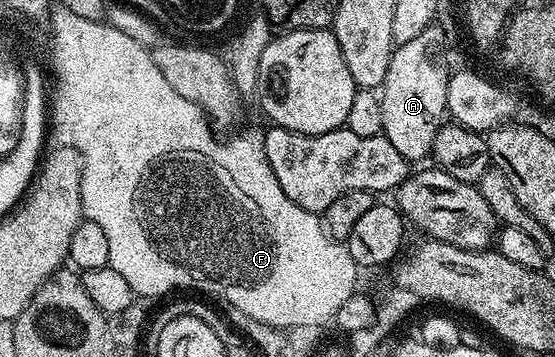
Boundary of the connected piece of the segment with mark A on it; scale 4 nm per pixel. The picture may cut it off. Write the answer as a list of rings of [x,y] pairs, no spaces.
[[[427,27],[414,41],[406,41],[406,45],[393,50],[380,95],[383,135],[410,161],[431,156],[436,130],[445,122],[448,110],[450,68],[444,56],[444,35],[438,27]]]

